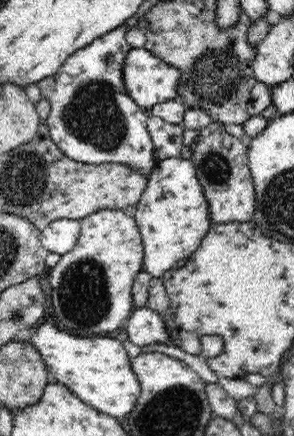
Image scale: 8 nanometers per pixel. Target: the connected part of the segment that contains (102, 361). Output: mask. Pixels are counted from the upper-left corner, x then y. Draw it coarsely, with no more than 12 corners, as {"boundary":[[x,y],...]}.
{"boundary":[[43,322],[51,378],[115,418],[141,385],[121,341]]}

